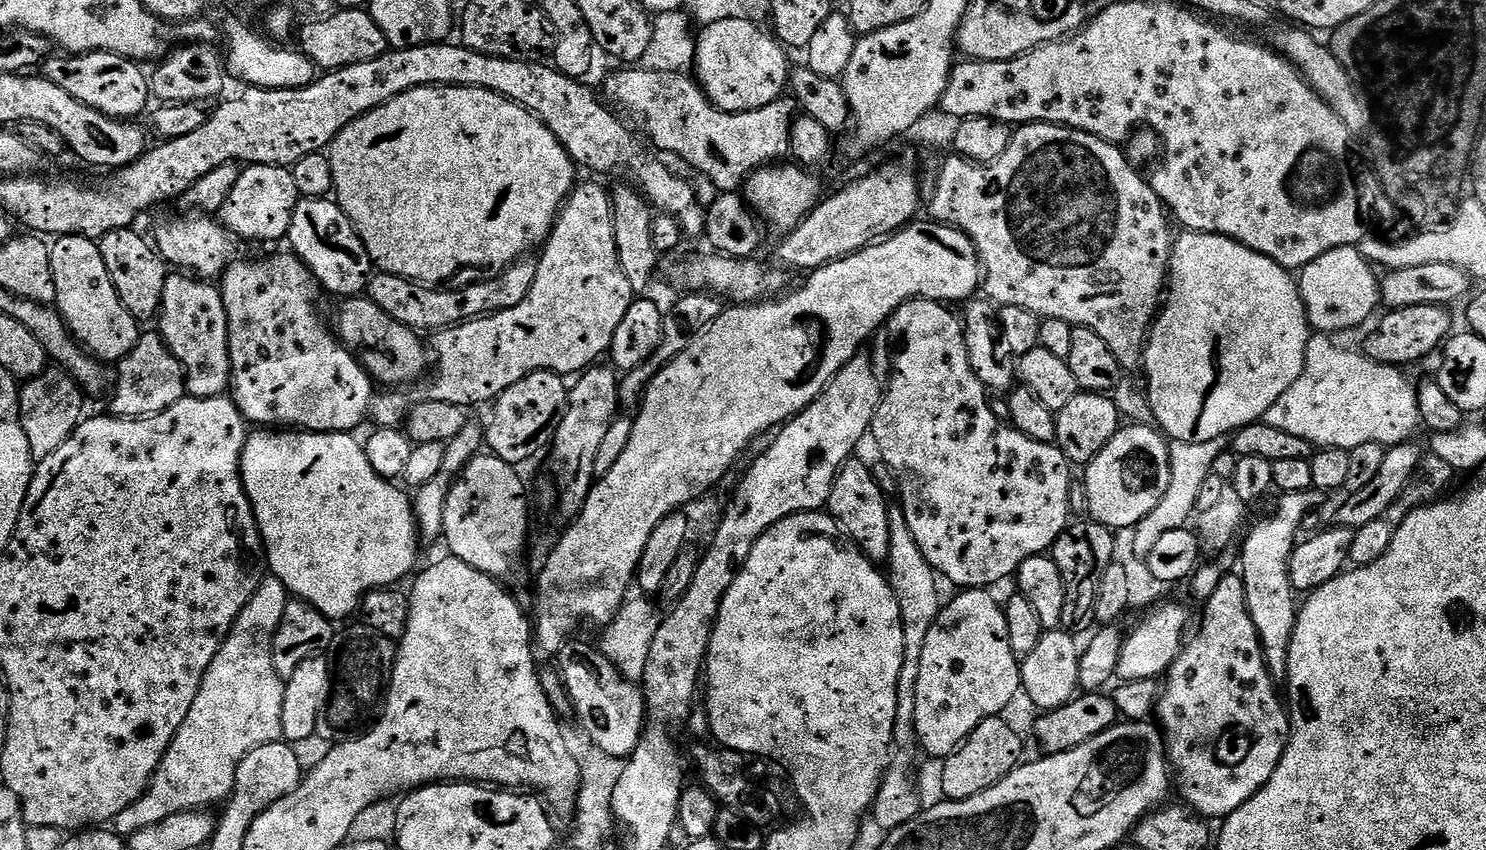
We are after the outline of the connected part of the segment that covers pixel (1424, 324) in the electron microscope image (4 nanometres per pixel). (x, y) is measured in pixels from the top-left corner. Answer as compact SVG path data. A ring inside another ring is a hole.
M1435 304L1434 306L1406 306L1385 311L1385 316L1379 317L1380 325L1364 340L1363 355L1375 364L1389 366L1405 366L1428 356L1432 351L1439 349L1449 339L1453 331L1452 320L1448 317L1447 307Z

